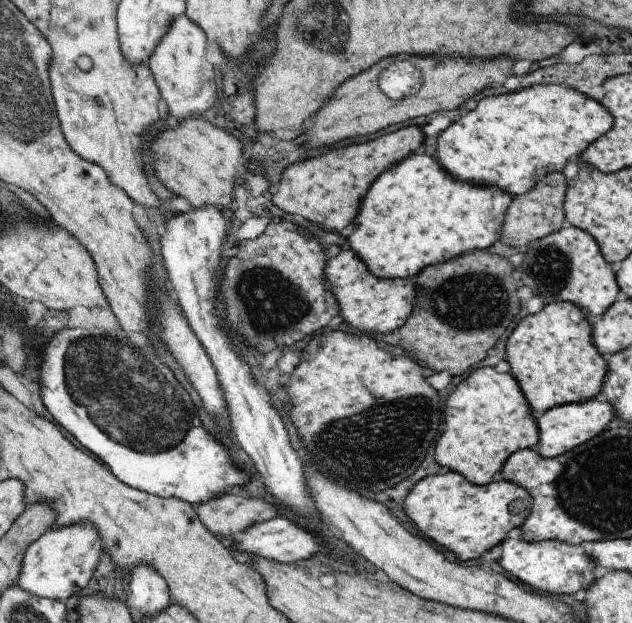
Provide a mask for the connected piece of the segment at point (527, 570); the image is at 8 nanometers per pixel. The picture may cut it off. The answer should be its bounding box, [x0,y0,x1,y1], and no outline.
[497,530,595,594]

